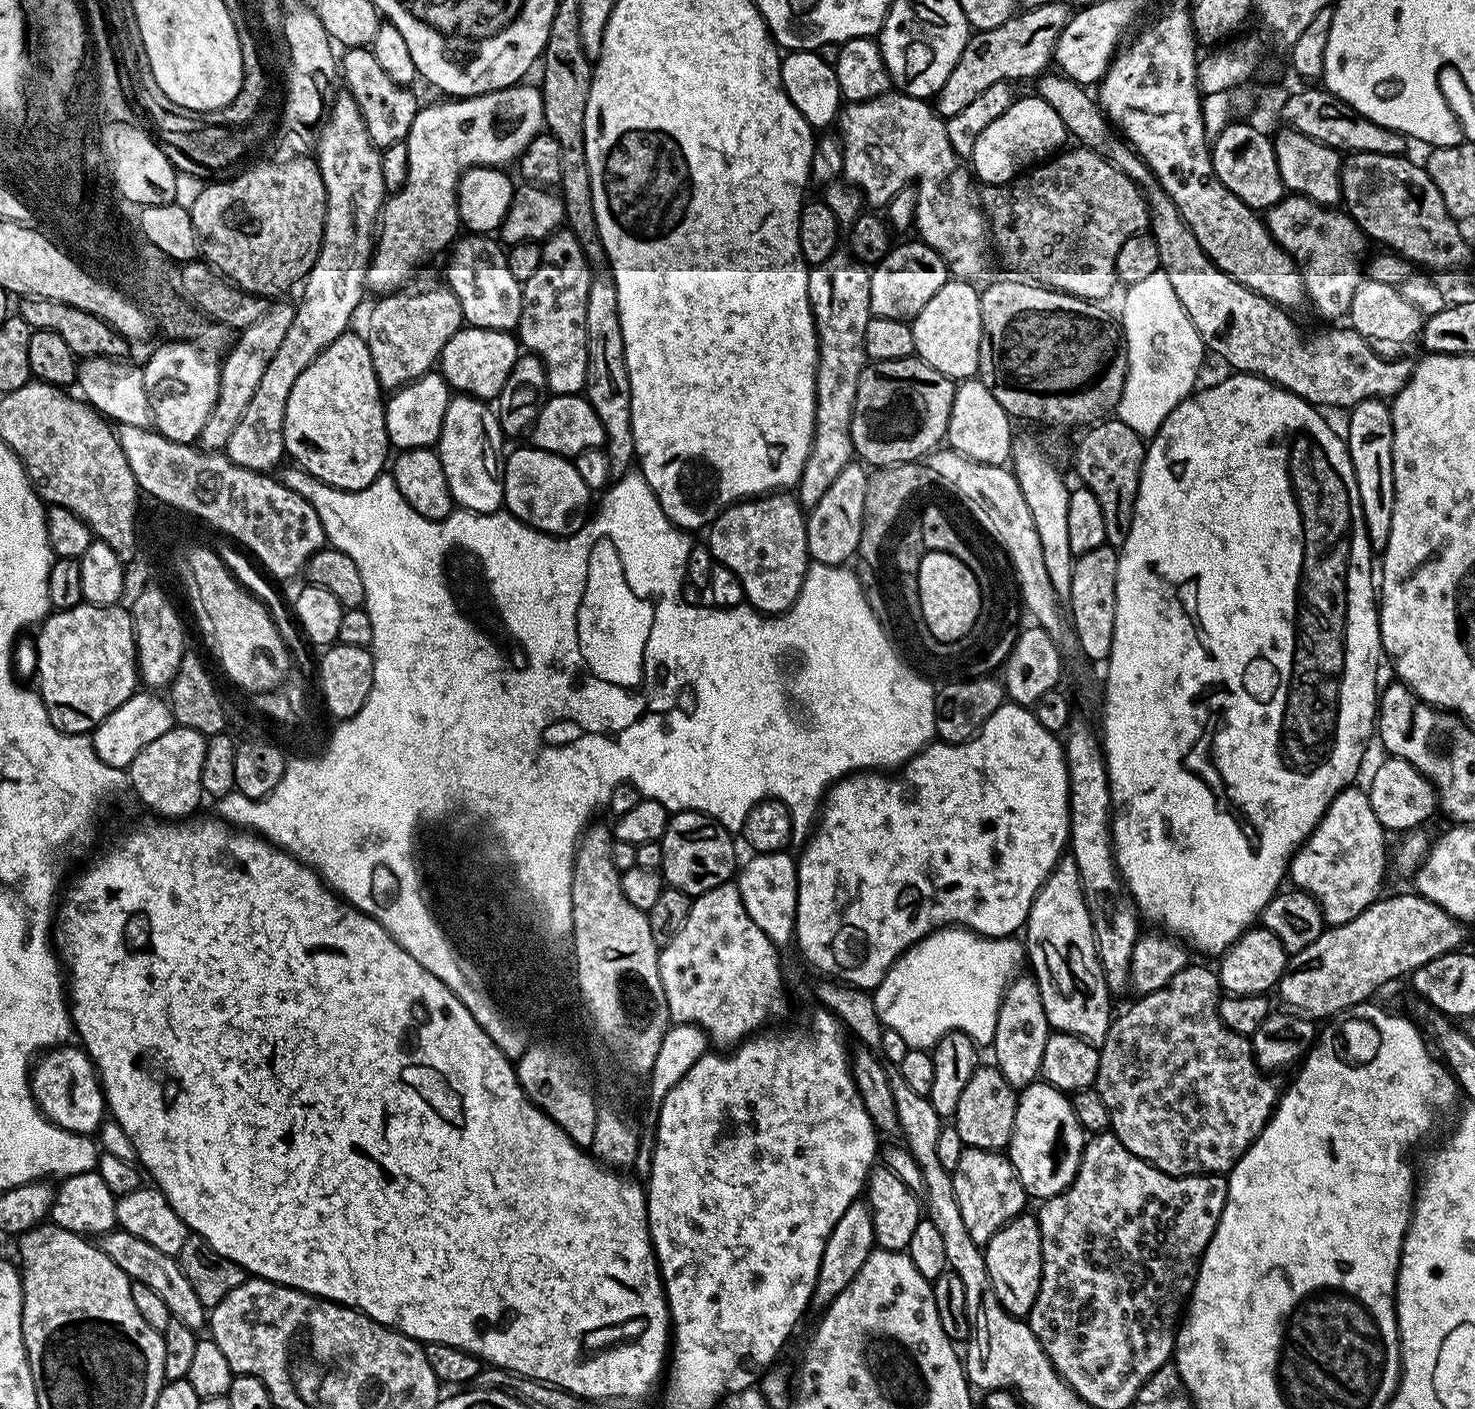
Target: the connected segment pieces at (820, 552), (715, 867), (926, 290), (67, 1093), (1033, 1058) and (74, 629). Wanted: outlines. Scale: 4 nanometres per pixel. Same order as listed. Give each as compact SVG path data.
M853 462L834 478L830 490L818 498L818 502L807 513L806 542L808 555L817 564L849 563L851 556L855 557L860 550L862 538L862 514L866 506L866 486L870 472L863 463Z
M677 812L669 815L666 834L659 840L662 862L659 871L671 887L693 898L729 883L737 875L736 844L733 833L726 831L703 812Z
M897 243L888 257L871 269L870 306L873 316L911 322L920 313L922 306L926 306L926 302L930 302L930 298L934 298L934 294L938 294L938 290L942 290L944 283L950 279L942 257L929 244L915 243Z
M57 1046L45 1051L31 1065L32 1097L36 1100L36 1105L40 1107L44 1117L58 1127L79 1136L92 1136L99 1133L100 1126L106 1119L104 1087L100 1084L100 1076L96 1073L94 1062L83 1047L68 1047Z
M1020 974L1013 979L1004 992L1004 997L996 1010L996 1029L990 1051L996 1055L994 1067L1010 1082L1010 1086L1023 1090L1029 1084L1037 1083L1042 1066L1042 1053L1050 1035L1046 1009L1042 1007L1042 990L1031 974Z
M82 602L73 608L53 611L38 631L38 691L50 722L60 732L91 733L137 691L136 639L127 607Z

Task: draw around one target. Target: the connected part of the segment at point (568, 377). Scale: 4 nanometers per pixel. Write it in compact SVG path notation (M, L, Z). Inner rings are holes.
M570 231L553 232L540 249L540 268L522 284L522 318L514 332L531 355L544 361L548 392L553 396L574 396L583 393L586 386L586 296L594 272L588 267L578 238Z

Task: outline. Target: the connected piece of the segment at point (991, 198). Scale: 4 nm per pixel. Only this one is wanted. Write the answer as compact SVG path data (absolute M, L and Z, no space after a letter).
M1076 146L1073 149L1073 152L1064 150L1059 154L1053 155L1047 162L1025 171L1007 184L983 185L978 192L978 203L984 213L990 240L994 245L995 255L997 252L1010 267L1017 268L1020 271L1017 273L1031 278L1035 283L1045 288L1055 288L1057 292L1065 292L1071 296L1076 296L1080 300L1104 302L1104 299L1111 294L1112 287L1117 287L1118 284L1116 279L1116 255L1118 250L1122 250L1122 246L1126 243L1126 238L1139 236L1148 228L1148 207L1138 190L1138 186L1134 186L1134 182L1130 178L1126 178L1126 174L1122 174L1122 170L1115 168L1109 160L1105 160L1103 156L1093 152L1091 148Z

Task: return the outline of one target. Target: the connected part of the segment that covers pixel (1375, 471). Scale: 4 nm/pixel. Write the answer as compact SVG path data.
M1363 400L1354 405L1347 416L1346 443L1358 486L1362 518L1368 531L1368 541L1372 543L1373 553L1380 554L1383 553L1386 542L1390 538L1390 522L1394 522L1394 454L1392 453L1394 450L1394 422L1392 421L1392 409L1384 400Z

